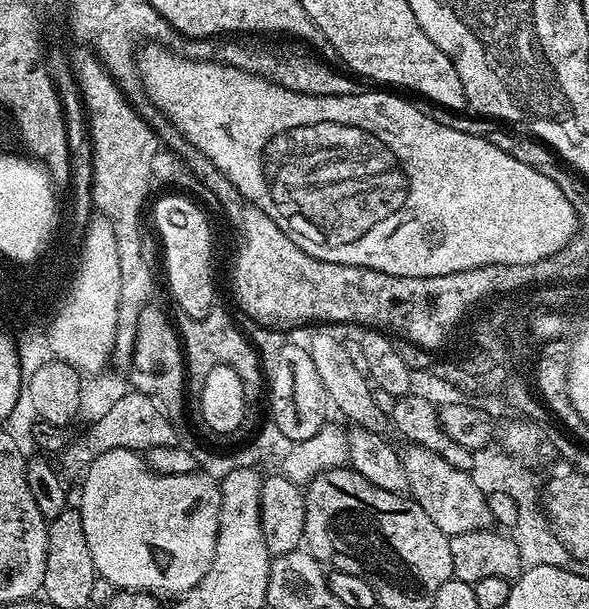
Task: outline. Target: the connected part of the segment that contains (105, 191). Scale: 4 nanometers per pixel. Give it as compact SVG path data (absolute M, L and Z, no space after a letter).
M77 46L71 52L74 78L84 101L85 114L88 117L89 136L93 144L93 208L100 215L108 216L113 222L115 242L119 246L119 270L121 271L121 297L117 311L117 333L113 343L112 363L128 365L133 359L133 350L137 347L137 326L141 323L141 313L153 297L153 268L145 257L145 244L141 241L141 207L149 196L149 183L154 183L152 160L159 151L157 136L153 128L129 105L127 97L121 93L118 81L109 73L104 59L88 46Z

